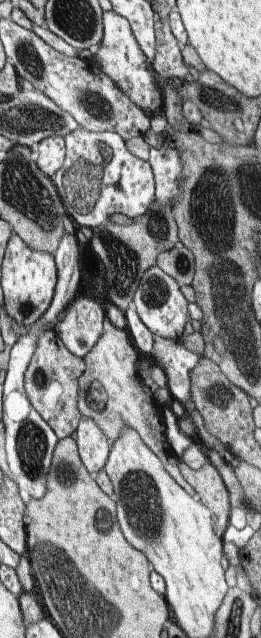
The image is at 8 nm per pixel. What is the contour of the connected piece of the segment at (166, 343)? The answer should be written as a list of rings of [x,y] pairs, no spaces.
[[[156,337],[151,355],[166,373],[172,400],[179,401],[184,406],[192,398],[191,374],[200,357],[178,341],[179,339]]]

